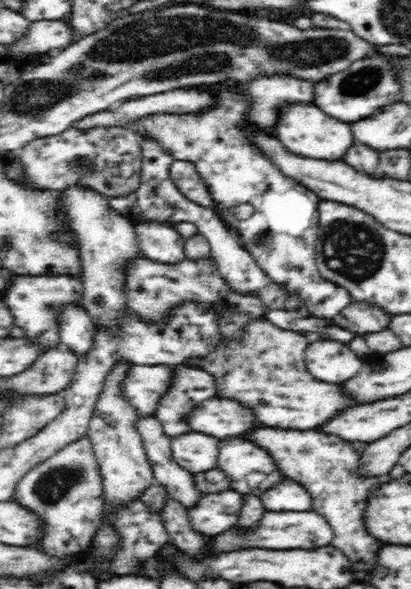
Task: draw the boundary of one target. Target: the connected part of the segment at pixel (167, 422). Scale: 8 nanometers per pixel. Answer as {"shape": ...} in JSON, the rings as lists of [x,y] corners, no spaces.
{"shape":[[[177,366],[172,383],[157,403],[155,416],[171,438],[190,432],[189,413],[202,401],[217,397],[211,373],[188,367]]]}

